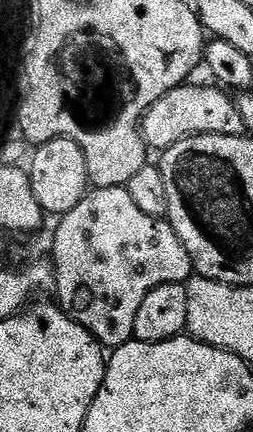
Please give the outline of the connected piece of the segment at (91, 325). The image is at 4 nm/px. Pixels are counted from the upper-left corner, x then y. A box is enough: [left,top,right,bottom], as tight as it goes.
[51,188,194,350]

